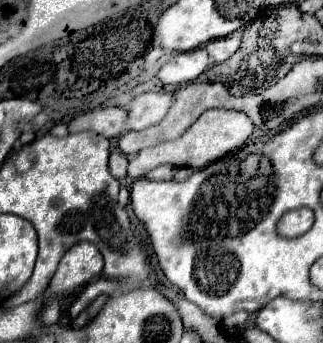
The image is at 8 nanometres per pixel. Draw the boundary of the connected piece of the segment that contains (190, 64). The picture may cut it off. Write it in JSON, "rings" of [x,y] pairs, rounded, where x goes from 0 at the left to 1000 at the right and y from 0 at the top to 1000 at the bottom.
{"rings":[[[610,140],[610,146],[542,157],[517,187],[505,187],[486,222],[505,245],[573,245],[622,222],[641,198],[647,198],[641,146]]]}

